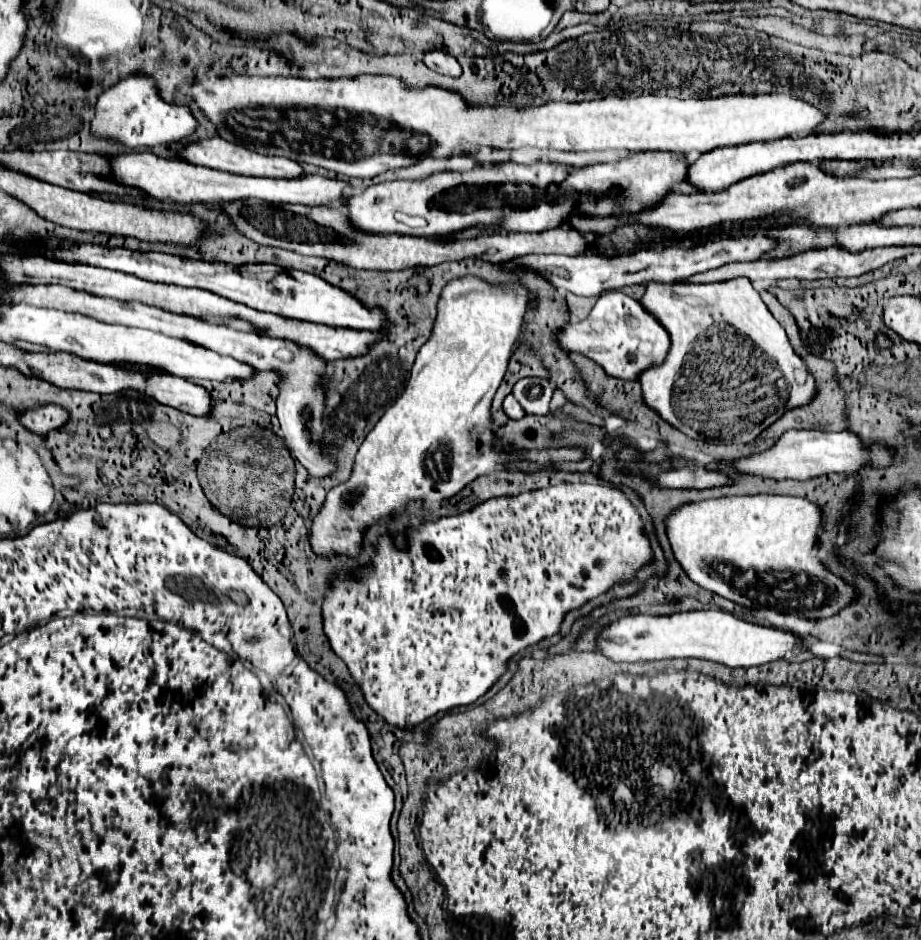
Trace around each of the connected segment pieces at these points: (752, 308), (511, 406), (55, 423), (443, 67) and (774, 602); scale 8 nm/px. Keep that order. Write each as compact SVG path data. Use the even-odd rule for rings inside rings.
M734 278L720 284L650 282L640 304L658 322L662 322L670 336L670 352L666 354L666 360L658 368L648 368L642 376L638 376L642 402L688 438L748 444L784 412L802 408L814 400L814 376L810 374L806 362L794 352L784 328L768 312L750 280Z
M512 394L504 398L504 404L502 404L502 408L504 408L506 416L508 416L508 418L512 418L512 420L518 420L518 418L524 418L524 416L526 416L524 408L518 404L518 400L516 400Z
M48 404L48 406L42 406L40 410L26 412L24 416L20 416L20 420L28 430L46 434L46 432L50 432L54 428L60 428L68 420L68 412L62 406Z
M428 50L428 52L424 52L422 62L428 68L432 68L434 72L438 72L438 74L448 74L452 78L458 78L462 74L462 68L456 62L456 58L446 54L446 52L440 52L440 50Z
M722 496L722 498L706 498L706 500L698 500L698 502L686 502L682 504L680 508L672 510L666 518L664 518L664 526L666 526L666 536L670 540L670 546L672 546L672 554L674 554L674 560L682 566L684 574L696 582L698 586L702 586L704 590L708 592L714 592L726 600L732 600L740 606L746 606L746 608L768 608L768 610L774 610L774 612L780 612L780 614L796 614L796 616L804 616L804 618L810 618L812 620L820 620L820 618L828 618L828 616L834 616L838 610L850 606L854 600L858 600L858 590L848 584L842 576L836 576L832 570L828 570L822 562L822 558L816 554L816 544L820 540L820 534L824 532L824 510L806 500L806 498L790 498L790 496Z

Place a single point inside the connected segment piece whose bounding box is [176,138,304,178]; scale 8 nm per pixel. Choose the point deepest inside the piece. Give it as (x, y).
(216, 153)

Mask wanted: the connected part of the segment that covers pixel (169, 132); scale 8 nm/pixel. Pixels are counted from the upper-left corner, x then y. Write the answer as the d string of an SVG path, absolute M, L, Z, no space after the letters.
M132 76L120 80L116 86L108 88L98 98L96 116L90 124L90 130L98 138L112 138L116 142L126 144L128 148L138 148L138 146L156 146L180 140L196 130L196 120L192 118L188 108L166 104L158 96L154 82L150 78Z

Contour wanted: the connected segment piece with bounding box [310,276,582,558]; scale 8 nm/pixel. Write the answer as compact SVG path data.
M466 276L466 278L458 278L458 280L452 280L450 284L446 284L442 296L440 296L440 302L438 302L438 318L436 318L436 326L434 326L434 332L430 336L430 340L420 348L418 356L416 356L416 362L414 362L414 368L412 368L412 376L408 380L408 386L404 390L404 394L394 402L392 408L388 408L384 412L384 416L378 420L378 424L374 426L374 430L366 436L366 440L362 442L358 454L356 454L356 460L354 460L354 468L352 468L352 476L334 486L328 494L326 494L326 500L320 508L320 512L314 516L312 520L312 528L310 528L310 546L314 548L314 552L318 552L318 556L322 558L330 558L332 554L334 556L344 556L344 558L356 558L362 554L362 542L364 542L364 534L370 526L374 526L376 522L382 522L382 520L388 520L388 518L394 518L396 514L404 512L412 502L416 504L440 504L442 500L448 500L452 496L456 496L466 484L470 484L472 480L476 480L478 476L490 476L494 474L504 462L508 460L536 460L536 462L566 462L566 460L580 460L582 458L582 450L580 448L558 448L558 450L544 450L544 452L520 452L520 454L508 454L508 452L500 452L496 450L496 442L494 442L494 434L490 432L490 404L492 404L492 398L506 374L506 366L508 366L508 360L514 352L514 344L520 336L520 330L522 330L522 322L524 322L524 314L526 314L526 308L528 308L528 292L524 286L512 286L512 288L496 288L496 286L490 286L486 282L482 282L480 278L474 278L474 276Z

